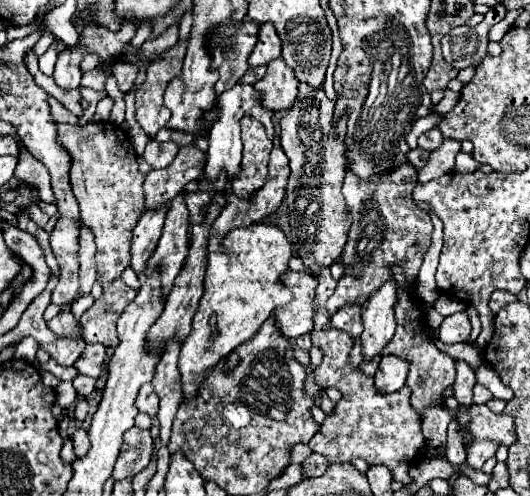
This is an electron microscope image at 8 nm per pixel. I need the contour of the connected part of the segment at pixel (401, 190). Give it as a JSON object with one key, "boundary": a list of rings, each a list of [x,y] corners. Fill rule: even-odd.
{"boundary":[[[403,165],[389,175],[373,177],[369,181],[361,181],[351,171],[347,171],[343,195],[353,223],[341,257],[341,263],[345,265],[345,275],[339,279],[335,293],[327,301],[329,313],[335,313],[341,305],[349,301],[363,303],[373,291],[383,285],[383,281],[393,279],[391,265],[403,267],[407,281],[413,287],[421,267],[421,255],[425,255],[425,251],[429,249],[433,233],[431,217],[421,211],[411,197],[415,183],[417,169],[413,165]]]}

